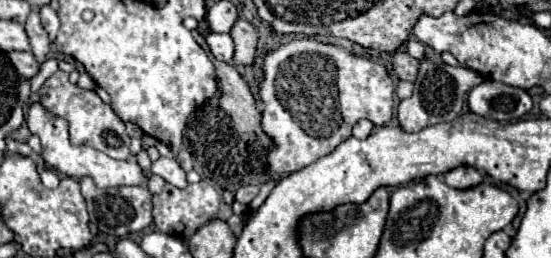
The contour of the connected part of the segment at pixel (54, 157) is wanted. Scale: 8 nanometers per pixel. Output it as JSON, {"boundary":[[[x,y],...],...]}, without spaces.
{"boundary":[[[34,102],[28,110],[28,128],[32,134],[38,134],[42,140],[42,158],[48,166],[58,170],[64,176],[84,178],[90,176],[98,188],[108,186],[142,186],[148,178],[148,174],[138,166],[138,162],[132,160],[114,160],[90,146],[72,146],[68,140],[68,124],[64,120],[56,120],[58,116],[50,114],[40,102]]]}

